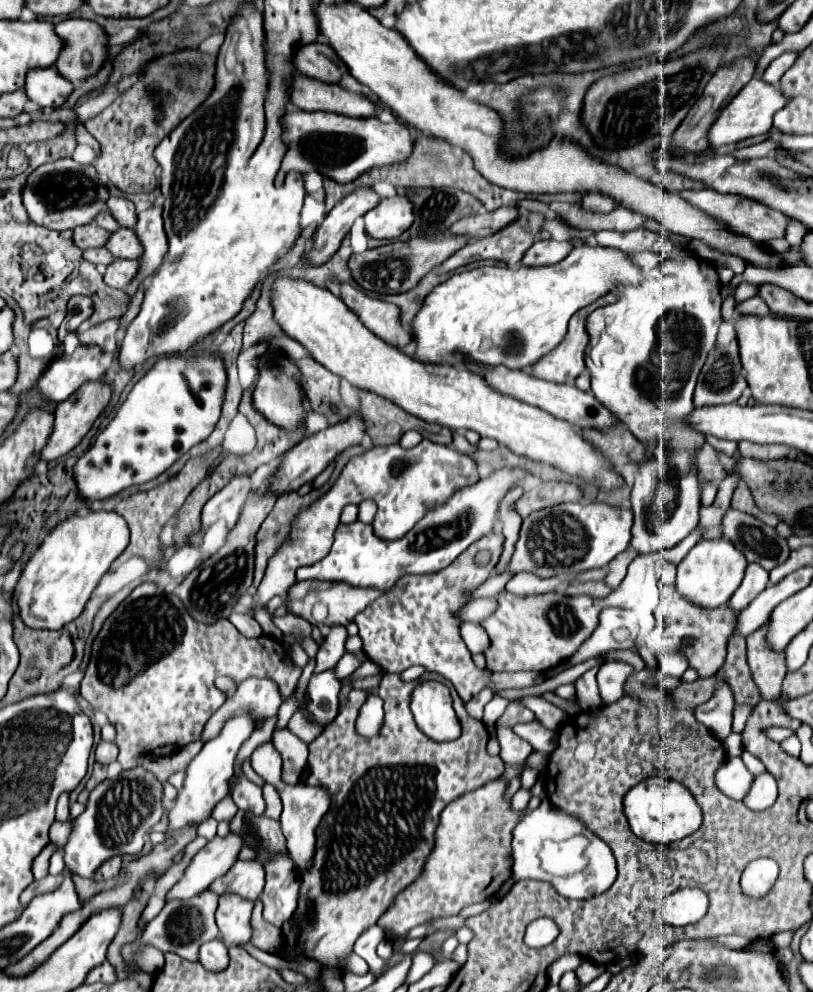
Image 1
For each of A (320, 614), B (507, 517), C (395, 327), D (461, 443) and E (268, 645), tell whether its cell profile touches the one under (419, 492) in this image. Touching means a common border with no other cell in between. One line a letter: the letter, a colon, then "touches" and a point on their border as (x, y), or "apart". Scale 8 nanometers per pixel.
A: touches (290, 589)
B: apart
C: apart
D: touches (458, 451)
E: touches (273, 637)

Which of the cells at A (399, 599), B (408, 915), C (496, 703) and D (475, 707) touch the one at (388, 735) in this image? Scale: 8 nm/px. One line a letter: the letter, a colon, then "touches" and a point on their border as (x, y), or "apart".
A: touches (459, 696)
B: touches (434, 842)
C: touches (485, 726)
D: touches (471, 715)

